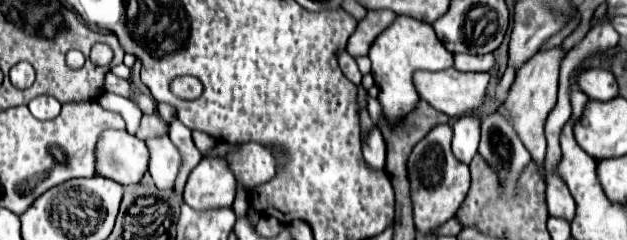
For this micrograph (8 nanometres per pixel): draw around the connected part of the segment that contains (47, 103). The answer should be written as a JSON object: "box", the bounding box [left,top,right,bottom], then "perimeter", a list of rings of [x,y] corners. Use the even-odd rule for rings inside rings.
{"box":[29,96,61,120],"perimeter":[[[37,96],[35,100],[29,102],[29,110],[39,120],[51,120],[51,118],[59,116],[61,104],[53,96]]]}

